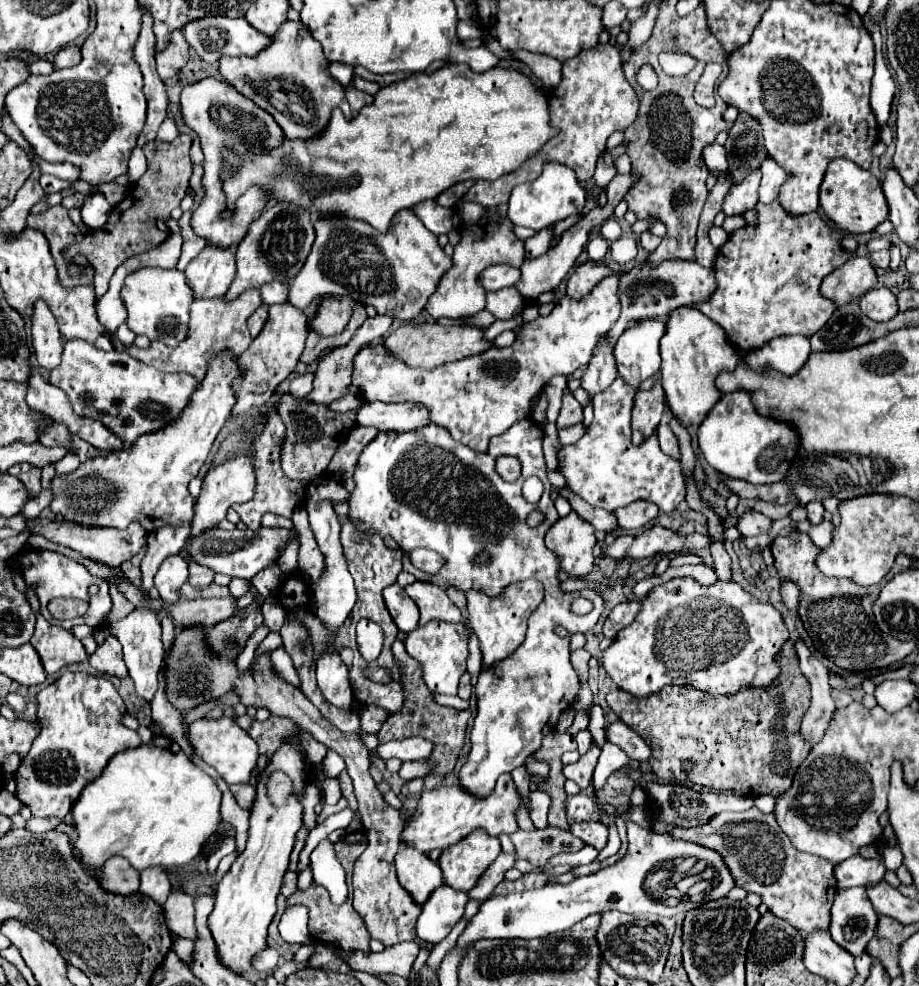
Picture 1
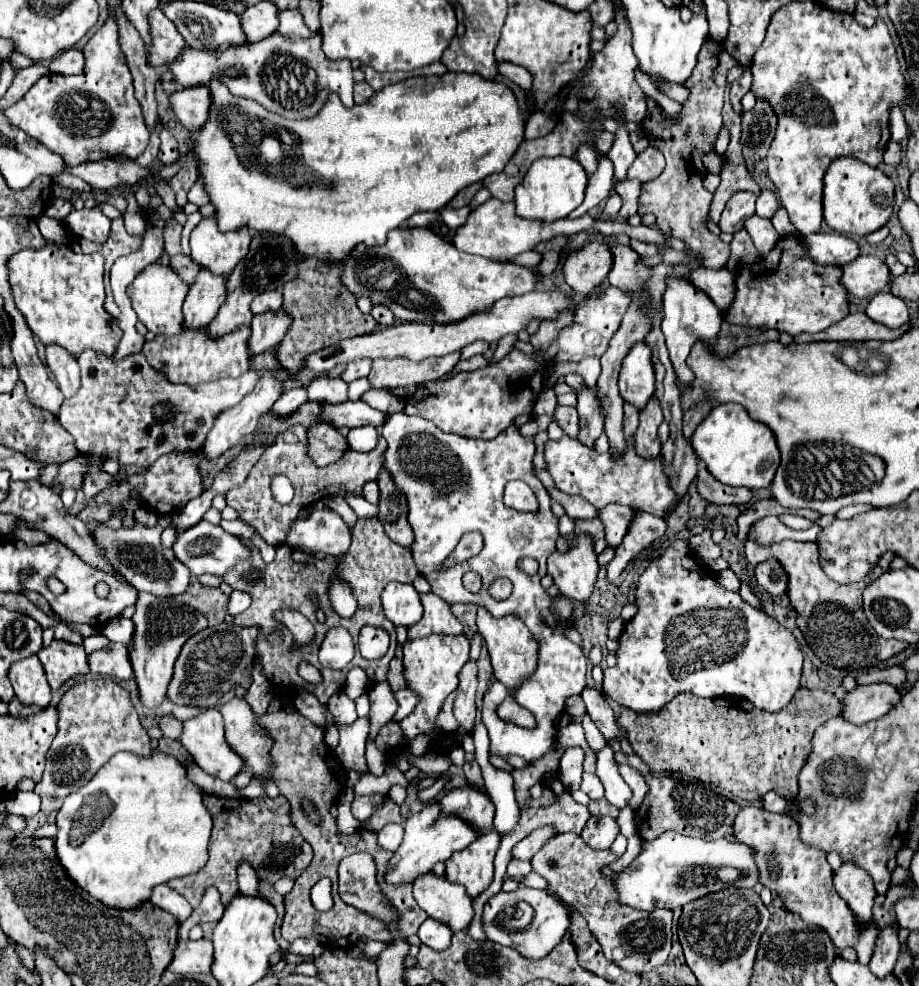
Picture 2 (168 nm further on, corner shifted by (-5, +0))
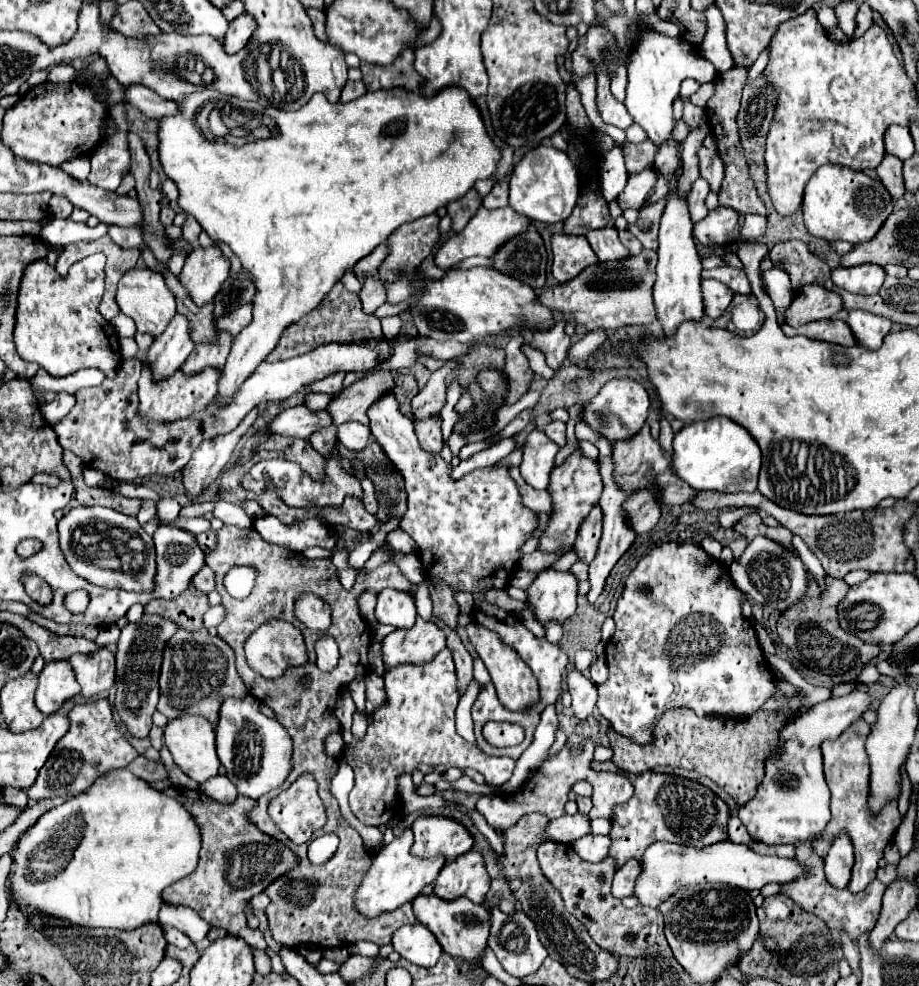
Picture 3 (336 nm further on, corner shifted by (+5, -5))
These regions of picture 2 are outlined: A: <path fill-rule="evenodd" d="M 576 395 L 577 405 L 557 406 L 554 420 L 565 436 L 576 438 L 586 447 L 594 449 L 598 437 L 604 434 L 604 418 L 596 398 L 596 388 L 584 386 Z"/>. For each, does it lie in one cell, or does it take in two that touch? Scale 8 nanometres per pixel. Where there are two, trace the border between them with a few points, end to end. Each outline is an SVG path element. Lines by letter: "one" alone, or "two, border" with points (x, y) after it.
A: two, border (576, 406), (579, 428), (576, 438)

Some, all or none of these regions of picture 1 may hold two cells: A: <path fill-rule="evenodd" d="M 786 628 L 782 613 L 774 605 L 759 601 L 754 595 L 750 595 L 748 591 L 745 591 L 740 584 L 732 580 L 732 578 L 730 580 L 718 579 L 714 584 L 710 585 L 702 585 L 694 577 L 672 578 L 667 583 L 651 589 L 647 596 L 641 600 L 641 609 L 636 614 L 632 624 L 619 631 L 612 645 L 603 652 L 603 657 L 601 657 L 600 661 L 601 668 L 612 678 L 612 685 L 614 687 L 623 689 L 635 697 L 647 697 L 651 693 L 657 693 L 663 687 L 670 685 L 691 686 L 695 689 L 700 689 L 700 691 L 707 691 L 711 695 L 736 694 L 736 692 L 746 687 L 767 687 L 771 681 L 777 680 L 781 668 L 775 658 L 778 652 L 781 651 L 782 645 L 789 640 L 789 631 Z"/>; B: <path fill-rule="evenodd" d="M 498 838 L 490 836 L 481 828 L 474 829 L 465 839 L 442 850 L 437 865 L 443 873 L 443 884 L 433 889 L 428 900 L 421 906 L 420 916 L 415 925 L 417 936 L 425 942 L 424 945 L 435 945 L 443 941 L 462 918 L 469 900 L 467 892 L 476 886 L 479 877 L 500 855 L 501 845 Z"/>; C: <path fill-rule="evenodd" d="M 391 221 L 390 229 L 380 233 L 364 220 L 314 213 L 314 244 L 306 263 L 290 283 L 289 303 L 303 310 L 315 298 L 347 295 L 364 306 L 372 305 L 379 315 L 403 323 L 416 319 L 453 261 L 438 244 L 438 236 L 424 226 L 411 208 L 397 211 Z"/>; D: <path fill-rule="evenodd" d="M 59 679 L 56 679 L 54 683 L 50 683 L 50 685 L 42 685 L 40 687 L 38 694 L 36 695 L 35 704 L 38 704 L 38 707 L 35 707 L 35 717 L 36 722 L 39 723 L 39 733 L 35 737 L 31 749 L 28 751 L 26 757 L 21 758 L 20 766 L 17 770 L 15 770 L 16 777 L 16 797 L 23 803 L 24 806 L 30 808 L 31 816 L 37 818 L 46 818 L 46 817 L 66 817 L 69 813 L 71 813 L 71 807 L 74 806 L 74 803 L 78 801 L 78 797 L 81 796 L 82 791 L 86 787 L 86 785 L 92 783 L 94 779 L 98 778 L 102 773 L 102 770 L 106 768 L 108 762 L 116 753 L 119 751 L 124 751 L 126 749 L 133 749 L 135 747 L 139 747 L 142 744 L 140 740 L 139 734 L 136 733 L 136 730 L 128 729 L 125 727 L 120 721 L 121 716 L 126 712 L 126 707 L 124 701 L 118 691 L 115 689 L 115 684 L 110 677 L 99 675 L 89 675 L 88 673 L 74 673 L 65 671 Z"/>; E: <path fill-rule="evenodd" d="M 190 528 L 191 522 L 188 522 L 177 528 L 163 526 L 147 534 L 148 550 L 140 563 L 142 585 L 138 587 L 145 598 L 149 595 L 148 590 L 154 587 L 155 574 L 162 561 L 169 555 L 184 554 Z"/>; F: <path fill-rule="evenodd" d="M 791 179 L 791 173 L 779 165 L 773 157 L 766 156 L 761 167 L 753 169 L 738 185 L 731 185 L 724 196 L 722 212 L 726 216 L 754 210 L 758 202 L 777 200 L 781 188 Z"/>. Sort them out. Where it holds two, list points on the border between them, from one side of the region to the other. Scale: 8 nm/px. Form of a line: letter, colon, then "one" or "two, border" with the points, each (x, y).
A: one
B: two, border (443, 882), (445, 881), (457, 890), (464, 890), (466, 892)
C: one
D: one
E: one
F: two, border (759, 167), (761, 173), (757, 190), (759, 201)

